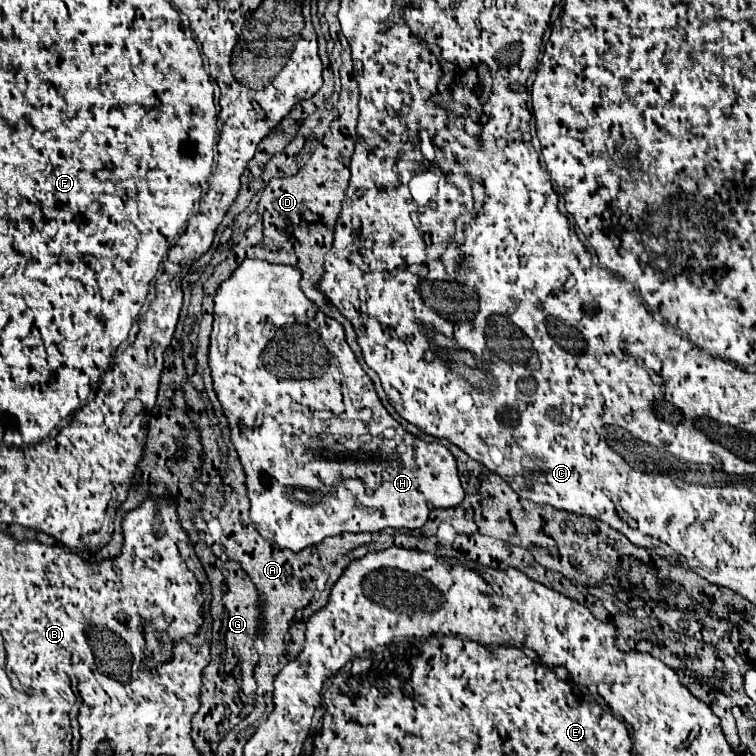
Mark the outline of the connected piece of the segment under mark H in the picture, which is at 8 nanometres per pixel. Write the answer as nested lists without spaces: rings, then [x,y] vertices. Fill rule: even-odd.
[[[245,259],[227,281],[223,281],[215,293],[215,307],[213,307],[213,331],[209,339],[209,369],[213,377],[213,389],[217,393],[217,399],[223,407],[223,413],[229,423],[231,431],[231,443],[239,455],[239,461],[245,471],[245,487],[247,487],[247,497],[251,501],[249,509],[249,519],[257,527],[263,539],[269,539],[277,543],[279,547],[287,547],[291,551],[301,551],[309,545],[321,543],[329,535],[339,535],[339,533],[361,533],[361,532],[378,532],[385,527],[393,529],[421,529],[435,507],[455,507],[463,501],[465,493],[459,483],[457,475],[457,463],[455,457],[443,447],[441,443],[425,443],[411,433],[407,433],[381,405],[375,387],[367,373],[361,369],[357,363],[353,351],[349,349],[345,341],[343,327],[335,321],[329,319],[325,313],[317,309],[313,301],[305,297],[305,293],[299,287],[301,281],[301,271],[291,265],[275,265],[259,259]],[[361,413],[371,415],[367,423],[361,421]],[[307,445],[309,445],[309,457],[311,457],[311,445],[317,449],[313,451],[313,457],[317,457],[313,463],[305,461],[307,457]],[[361,467],[369,469],[369,481],[361,481]]]

